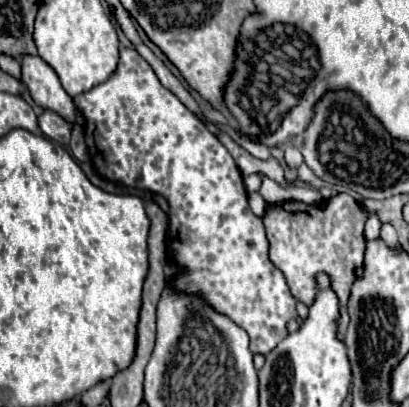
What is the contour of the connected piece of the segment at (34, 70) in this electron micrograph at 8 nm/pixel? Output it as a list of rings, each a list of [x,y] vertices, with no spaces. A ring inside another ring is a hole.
[[[22,55],[22,81],[32,99],[50,111],[56,111],[66,121],[76,123],[76,107],[72,97],[62,89],[56,71],[38,55]]]

